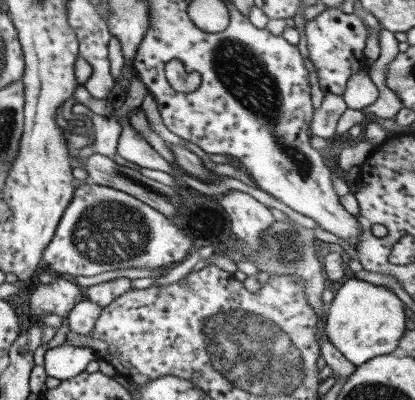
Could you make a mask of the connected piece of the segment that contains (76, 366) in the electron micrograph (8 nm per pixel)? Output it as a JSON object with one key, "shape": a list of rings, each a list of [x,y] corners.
{"shape":[[[63,344],[48,349],[44,358],[47,377],[65,381],[83,373],[89,362],[97,361],[99,356],[91,348]]]}

